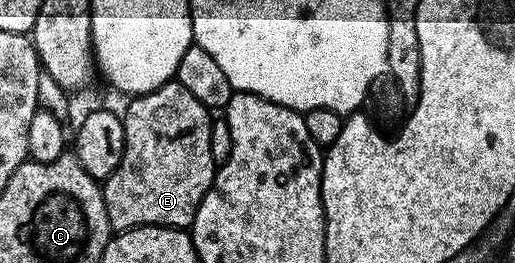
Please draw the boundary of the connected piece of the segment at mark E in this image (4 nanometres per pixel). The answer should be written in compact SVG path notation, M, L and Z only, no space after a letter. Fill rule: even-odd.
M176 80L163 84L150 94L138 94L126 110L123 110L125 124L125 147L123 160L110 178L104 179L103 193L109 217L110 231L134 230L136 226L192 227L195 212L203 196L211 188L218 163L211 156L211 128L215 121L208 106L204 106L183 84Z

